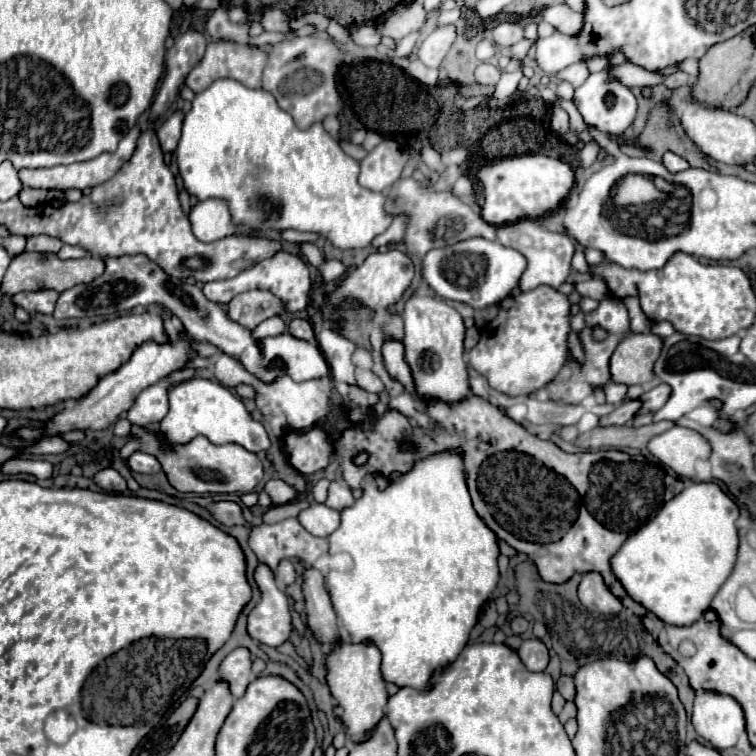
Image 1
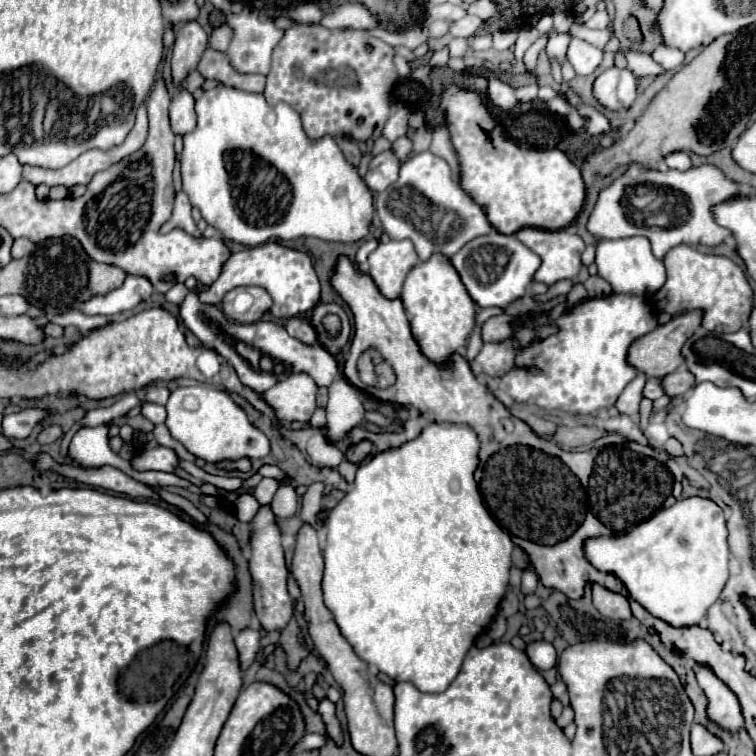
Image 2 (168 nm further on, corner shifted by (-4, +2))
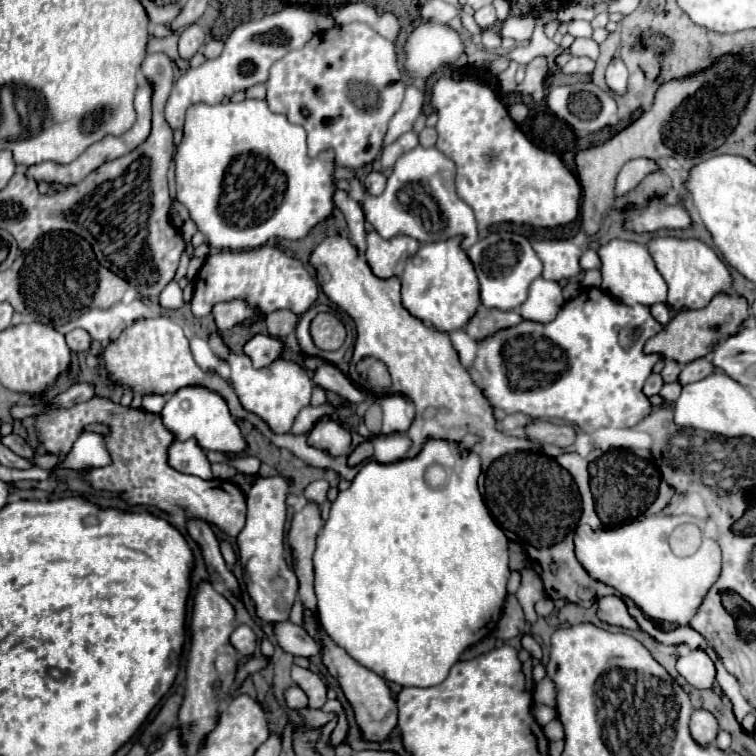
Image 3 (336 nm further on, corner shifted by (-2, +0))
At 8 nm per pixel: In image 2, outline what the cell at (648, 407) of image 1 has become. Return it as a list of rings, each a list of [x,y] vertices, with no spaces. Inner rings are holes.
[[[687,367],[677,369],[669,375],[665,375],[665,379],[663,379],[663,389],[669,397],[685,395],[689,389],[693,389],[693,385],[695,385],[695,375]]]

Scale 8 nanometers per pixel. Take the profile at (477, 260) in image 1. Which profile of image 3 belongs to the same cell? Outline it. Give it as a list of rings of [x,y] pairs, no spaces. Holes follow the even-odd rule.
[[[491,233],[467,249],[479,279],[479,295],[485,307],[511,311],[525,303],[529,285],[541,275],[541,259],[535,255],[531,243],[517,233]]]

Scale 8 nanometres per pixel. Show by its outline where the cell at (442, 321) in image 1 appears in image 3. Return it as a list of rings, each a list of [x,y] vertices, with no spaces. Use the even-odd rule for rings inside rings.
[[[459,239],[421,245],[419,251],[407,259],[403,283],[403,307],[417,319],[431,323],[435,329],[451,333],[463,329],[479,307],[479,283],[467,253],[459,247]]]

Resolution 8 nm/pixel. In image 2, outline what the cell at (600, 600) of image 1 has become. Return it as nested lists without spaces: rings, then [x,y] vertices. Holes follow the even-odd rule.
[[[593,585],[593,605],[607,619],[631,619],[631,607],[627,597],[623,597],[621,593],[613,593],[601,585]]]

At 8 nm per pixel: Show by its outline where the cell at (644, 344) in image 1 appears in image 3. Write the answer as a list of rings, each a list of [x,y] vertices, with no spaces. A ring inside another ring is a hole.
[[[715,295],[713,301],[703,307],[703,309],[695,309],[695,311],[679,311],[665,327],[663,331],[659,331],[659,335],[651,337],[645,343],[645,351],[647,355],[657,353],[663,359],[673,359],[679,365],[687,365],[693,359],[699,359],[707,353],[707,349],[711,347],[711,343],[735,333],[743,319],[749,317],[749,305],[745,299],[735,297],[735,295]]]

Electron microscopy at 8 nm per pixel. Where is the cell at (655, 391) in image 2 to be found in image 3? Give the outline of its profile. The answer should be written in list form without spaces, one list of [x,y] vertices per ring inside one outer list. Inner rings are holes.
[[[667,361],[665,367],[663,367],[663,371],[661,371],[661,375],[663,375],[663,383],[673,383],[673,381],[677,381],[679,371],[681,371],[681,365],[679,365],[679,363],[675,363],[675,361]]]

